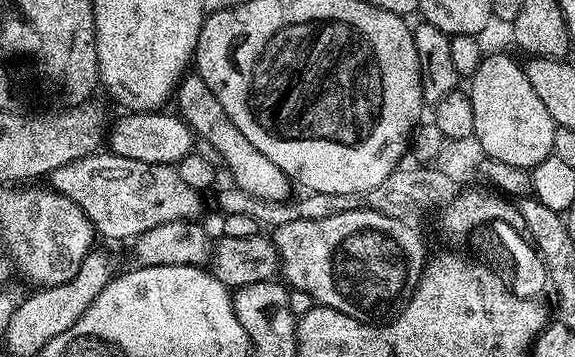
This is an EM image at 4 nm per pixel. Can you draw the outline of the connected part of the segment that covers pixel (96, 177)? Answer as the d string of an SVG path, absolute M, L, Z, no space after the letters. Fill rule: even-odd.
M101 150L92 156L78 158L78 162L68 162L66 166L58 166L50 177L51 191L74 202L90 218L92 227L101 237L108 240L128 240L142 235L146 230L154 230L154 226L162 226L166 222L179 220L199 221L200 211L204 204L201 193L195 192L182 178L178 178L175 167L171 164L151 164L150 162L134 162L134 158L115 156L110 150Z

